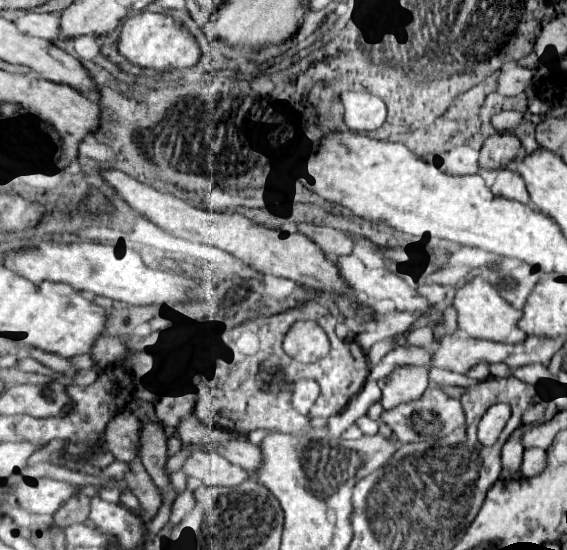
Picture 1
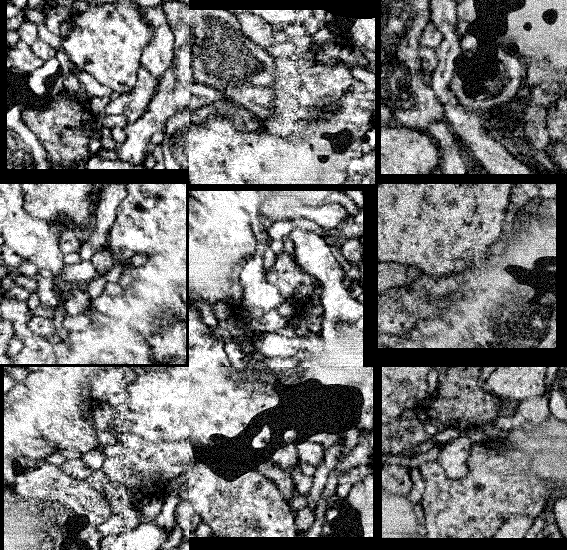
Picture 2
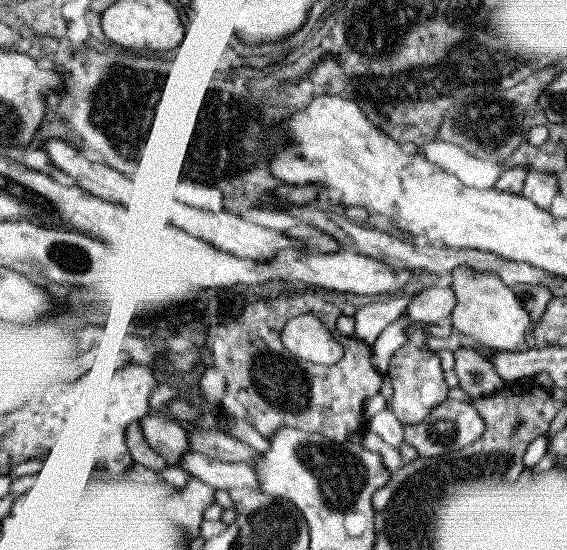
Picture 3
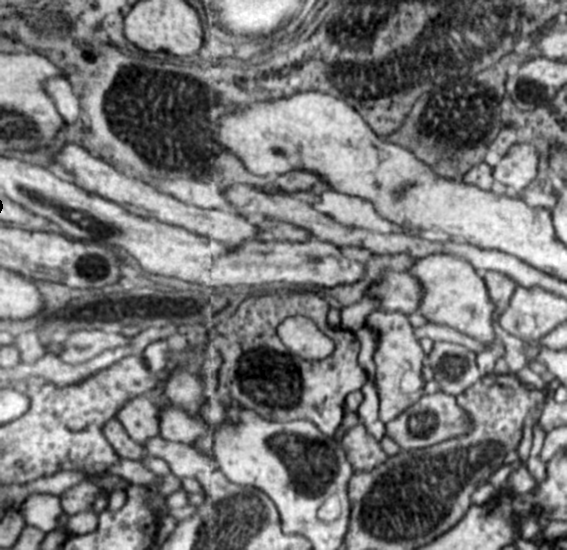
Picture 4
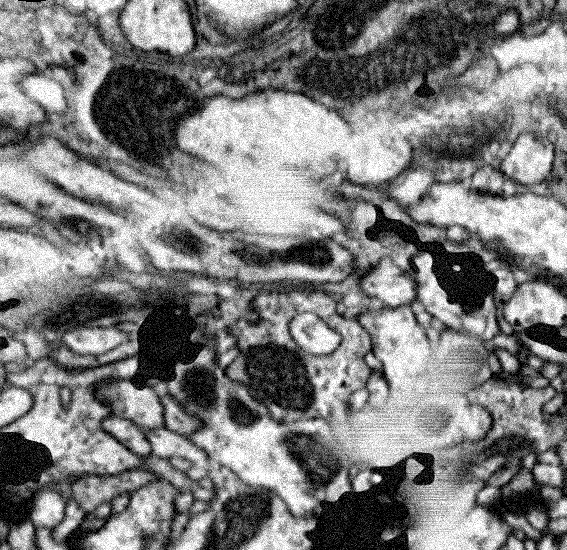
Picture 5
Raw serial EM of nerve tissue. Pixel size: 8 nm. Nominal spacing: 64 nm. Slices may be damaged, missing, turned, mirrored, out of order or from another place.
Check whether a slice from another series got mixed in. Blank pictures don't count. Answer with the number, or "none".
2

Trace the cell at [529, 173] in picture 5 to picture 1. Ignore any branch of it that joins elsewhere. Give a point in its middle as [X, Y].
[509, 186]

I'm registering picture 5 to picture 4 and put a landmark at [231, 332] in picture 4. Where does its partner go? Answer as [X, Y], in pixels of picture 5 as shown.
[241, 329]

